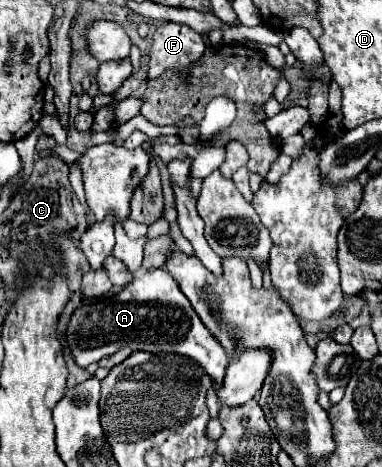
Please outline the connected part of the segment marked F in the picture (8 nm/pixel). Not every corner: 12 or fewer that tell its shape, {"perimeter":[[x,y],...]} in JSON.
{"perimeter":[[163,22],[153,34],[149,78],[187,70],[205,44],[193,28]]}

